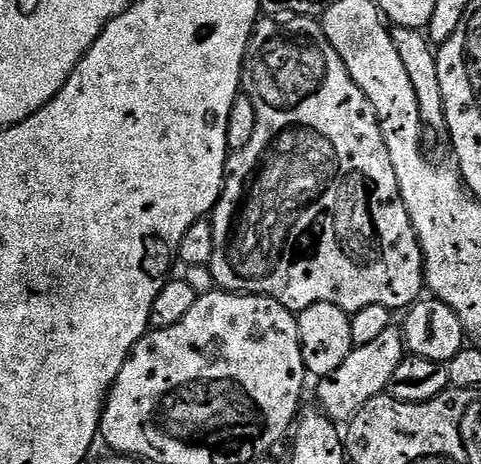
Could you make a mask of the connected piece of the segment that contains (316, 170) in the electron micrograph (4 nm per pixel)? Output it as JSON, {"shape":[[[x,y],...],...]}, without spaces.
{"shape":[[[289,16],[287,18],[264,18],[252,30],[252,37],[244,55],[244,75],[242,92],[254,102],[256,125],[254,134],[242,150],[232,152],[224,177],[224,189],[220,200],[210,213],[210,223],[214,234],[214,250],[210,271],[216,279],[215,287],[225,292],[239,292],[253,296],[269,296],[286,306],[293,314],[306,311],[315,304],[333,304],[349,314],[366,306],[386,306],[393,310],[407,310],[421,299],[425,291],[424,256],[420,253],[420,239],[412,225],[410,214],[400,197],[398,178],[394,174],[394,162],[386,150],[380,123],[371,102],[350,78],[338,50],[330,46],[324,33],[324,25],[310,16]]]}

